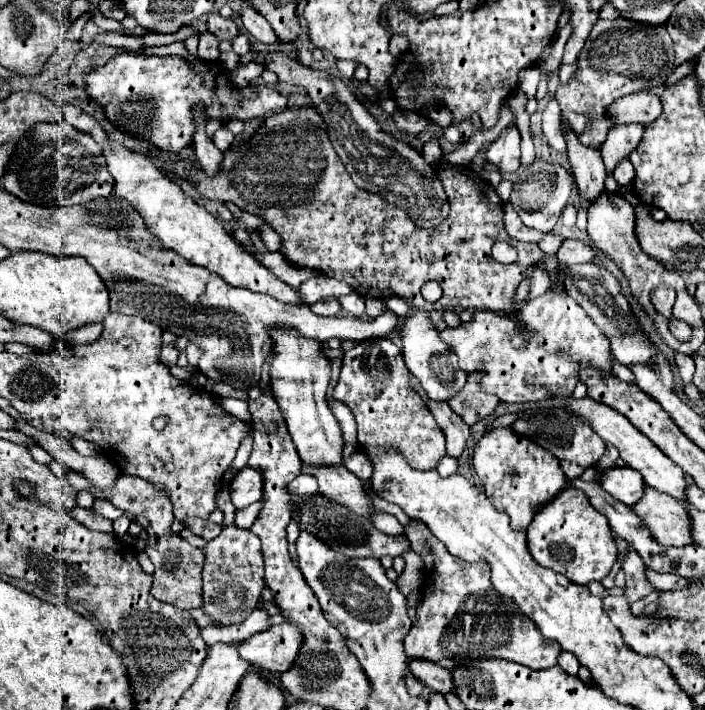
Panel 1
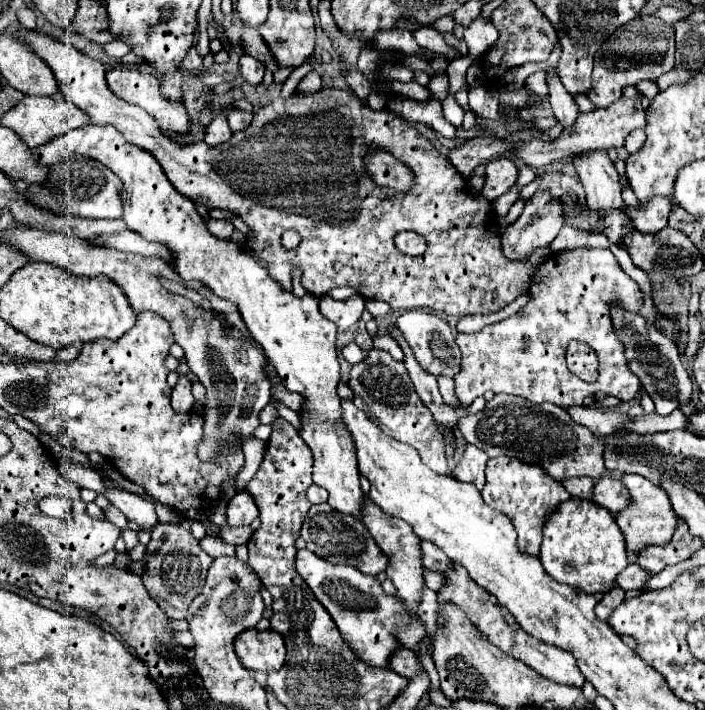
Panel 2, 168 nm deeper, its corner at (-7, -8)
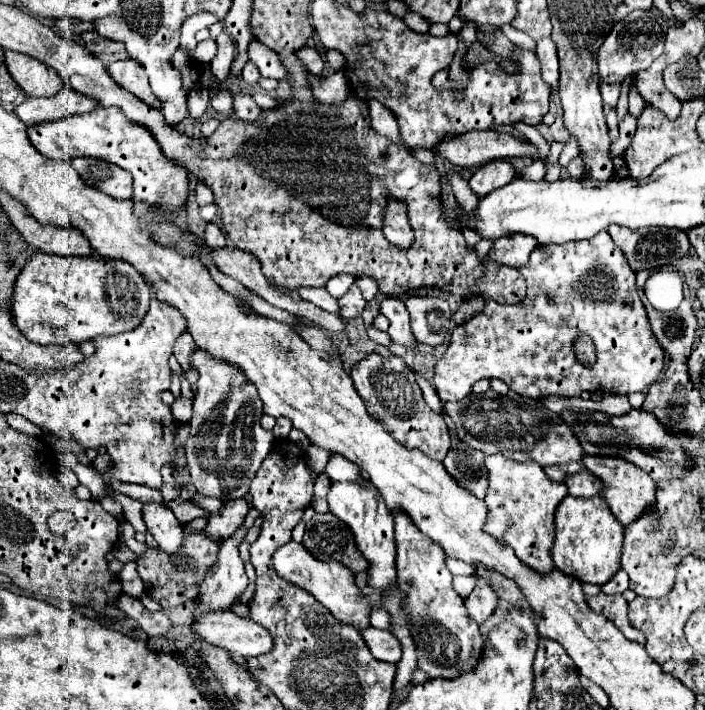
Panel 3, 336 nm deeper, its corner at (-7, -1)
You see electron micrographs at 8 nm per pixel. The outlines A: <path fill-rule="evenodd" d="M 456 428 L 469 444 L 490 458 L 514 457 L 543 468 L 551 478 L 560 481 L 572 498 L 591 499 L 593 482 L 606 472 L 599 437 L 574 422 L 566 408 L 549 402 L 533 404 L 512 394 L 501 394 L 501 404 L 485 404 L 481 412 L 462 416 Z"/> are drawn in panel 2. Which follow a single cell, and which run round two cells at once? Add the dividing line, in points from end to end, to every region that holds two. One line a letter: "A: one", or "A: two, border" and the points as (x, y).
A: two, border (559, 480), (571, 476), (587, 476), (593, 481)

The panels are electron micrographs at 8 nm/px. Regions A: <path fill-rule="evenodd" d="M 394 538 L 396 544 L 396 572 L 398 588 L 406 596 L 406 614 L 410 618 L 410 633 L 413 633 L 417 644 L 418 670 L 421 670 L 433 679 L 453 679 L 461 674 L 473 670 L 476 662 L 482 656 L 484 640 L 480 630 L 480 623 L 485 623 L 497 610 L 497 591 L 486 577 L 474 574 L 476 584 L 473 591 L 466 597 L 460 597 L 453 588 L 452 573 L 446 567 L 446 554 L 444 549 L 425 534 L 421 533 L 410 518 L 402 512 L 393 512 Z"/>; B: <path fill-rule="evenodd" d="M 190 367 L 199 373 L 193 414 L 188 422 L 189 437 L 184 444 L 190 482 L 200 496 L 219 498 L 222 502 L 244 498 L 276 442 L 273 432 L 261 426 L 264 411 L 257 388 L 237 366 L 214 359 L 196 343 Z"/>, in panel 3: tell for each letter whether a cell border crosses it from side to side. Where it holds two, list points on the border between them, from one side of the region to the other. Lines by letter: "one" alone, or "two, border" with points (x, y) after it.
A: two, border (464, 598), (463, 603), (467, 613), (479, 624)
B: one

